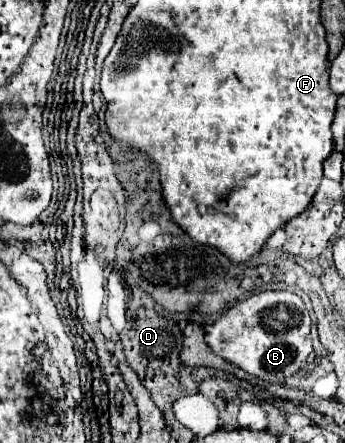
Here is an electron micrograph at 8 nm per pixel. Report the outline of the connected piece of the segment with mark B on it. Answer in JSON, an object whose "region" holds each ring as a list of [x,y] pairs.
{"region":[[[263,291],[229,307],[205,333],[213,353],[265,383],[283,383],[297,373],[313,351],[311,317],[303,299],[289,291]]]}

